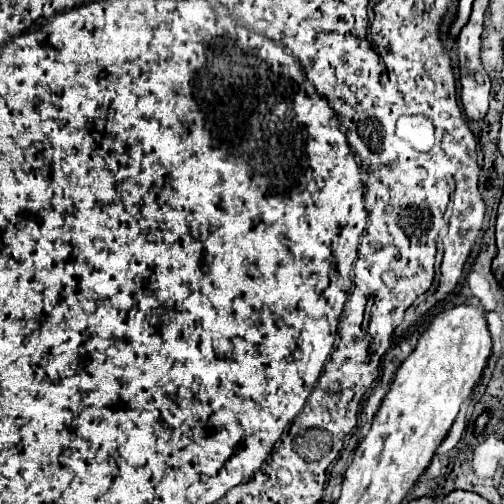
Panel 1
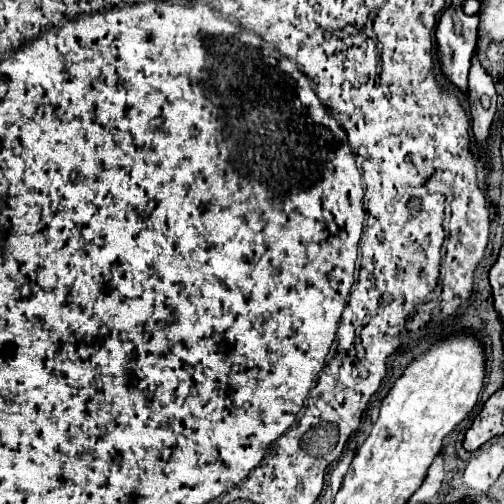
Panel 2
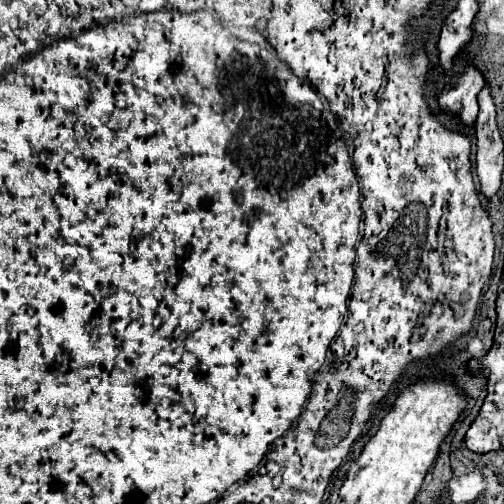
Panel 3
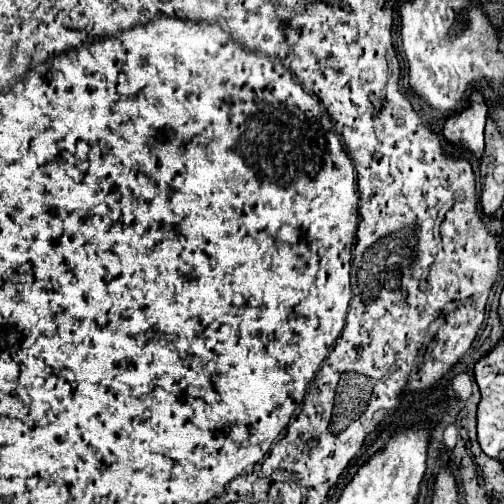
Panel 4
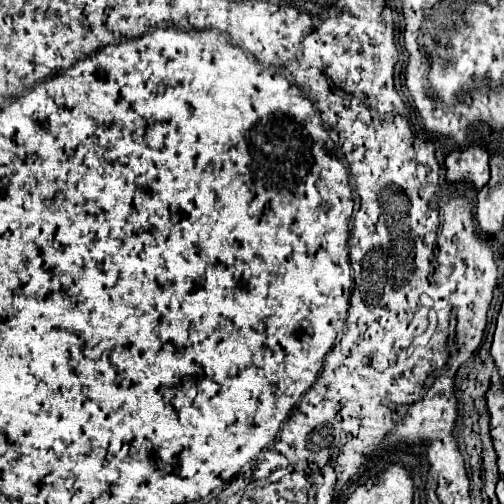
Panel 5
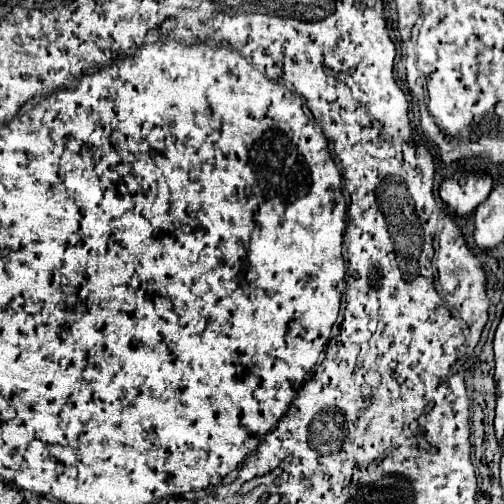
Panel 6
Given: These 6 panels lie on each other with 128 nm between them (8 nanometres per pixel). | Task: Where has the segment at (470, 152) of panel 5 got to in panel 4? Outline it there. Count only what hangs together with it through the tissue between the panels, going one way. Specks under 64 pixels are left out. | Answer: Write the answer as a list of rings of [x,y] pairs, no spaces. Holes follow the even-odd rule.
[[[474,90],[468,100],[468,106],[446,118],[444,124],[446,140],[470,148],[474,156],[480,158],[484,152],[486,114],[488,114],[488,106],[484,102],[484,96],[480,90]]]

